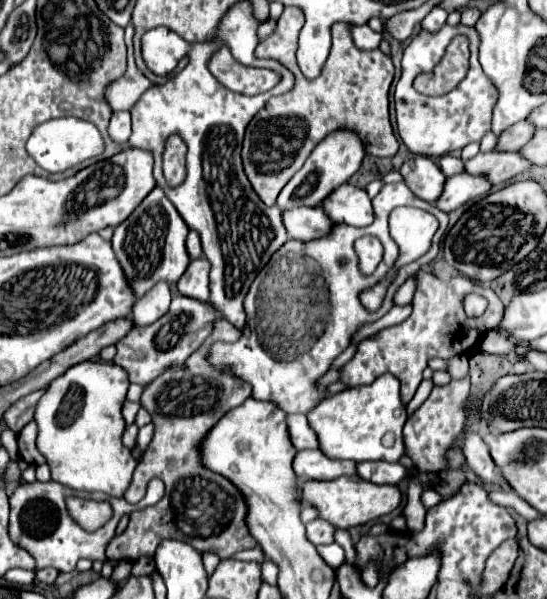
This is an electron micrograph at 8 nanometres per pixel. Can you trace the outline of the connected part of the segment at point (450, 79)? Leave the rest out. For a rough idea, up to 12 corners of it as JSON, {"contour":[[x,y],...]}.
{"contour":[[453,38],[433,72],[418,75],[415,90],[439,96],[467,74],[469,42]]}

